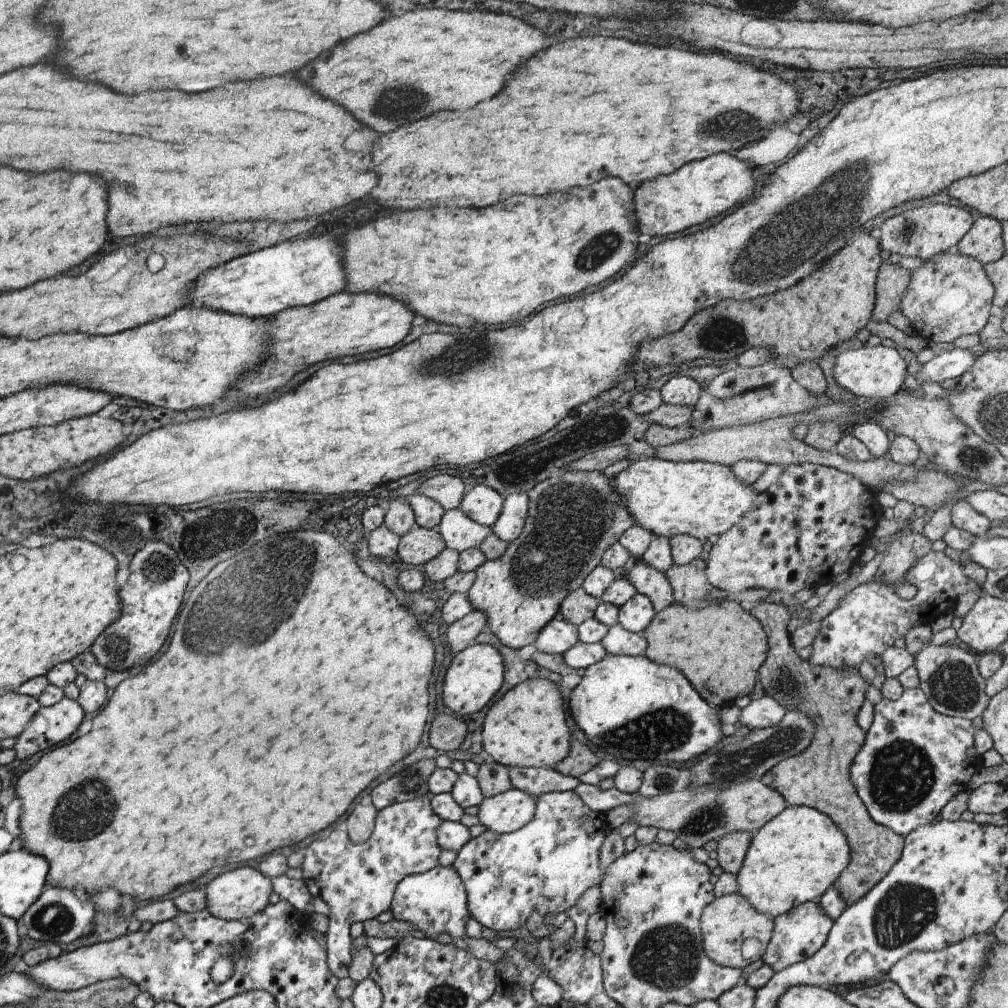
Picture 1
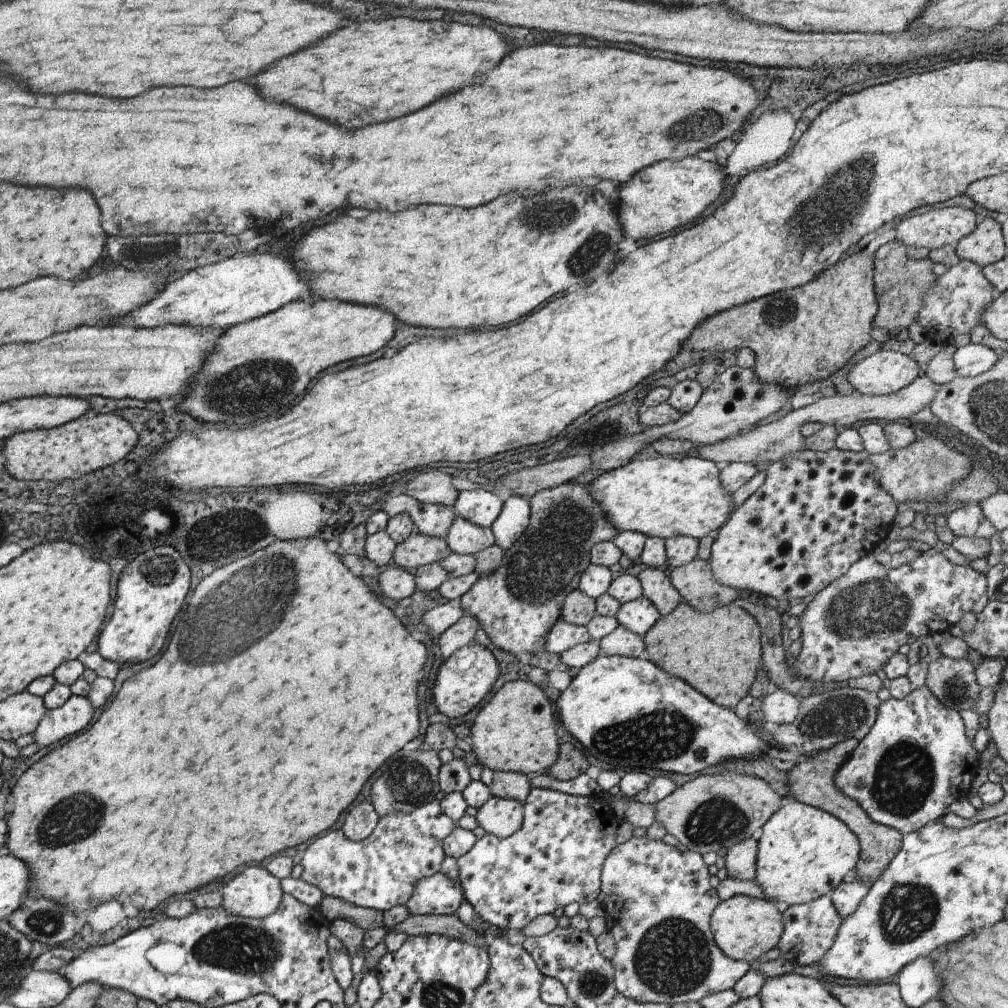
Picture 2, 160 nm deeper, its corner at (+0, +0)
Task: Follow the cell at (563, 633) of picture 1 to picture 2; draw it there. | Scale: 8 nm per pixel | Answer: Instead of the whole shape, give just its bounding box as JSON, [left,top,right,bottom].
[544,619,591,654]

